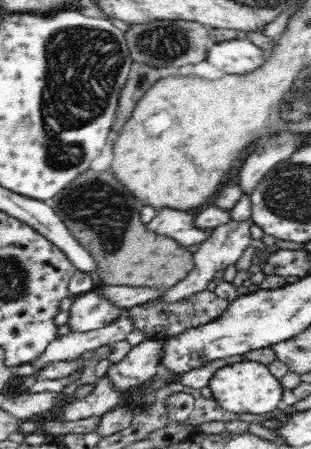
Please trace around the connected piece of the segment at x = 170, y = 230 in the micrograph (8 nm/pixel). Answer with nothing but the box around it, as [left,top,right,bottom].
[147,208,212,249]

